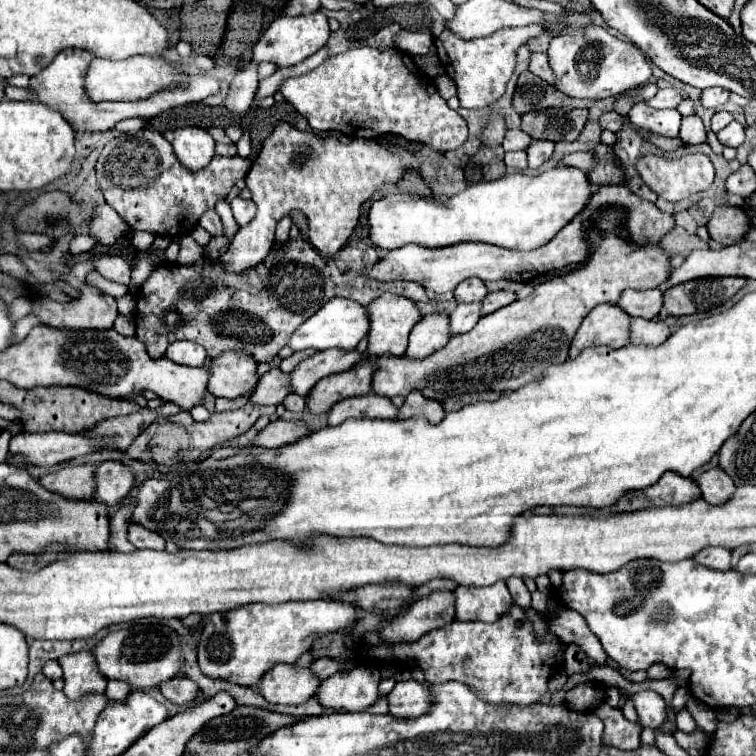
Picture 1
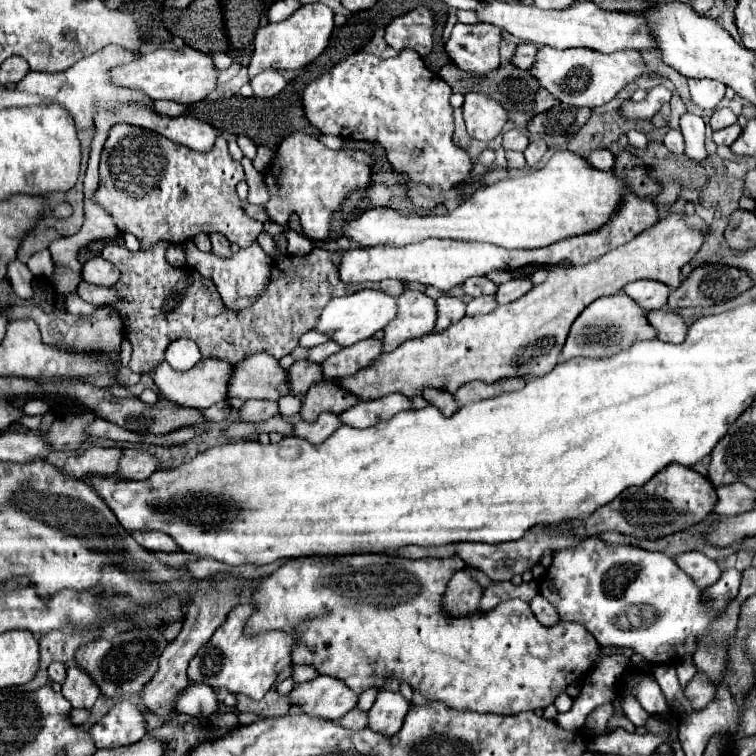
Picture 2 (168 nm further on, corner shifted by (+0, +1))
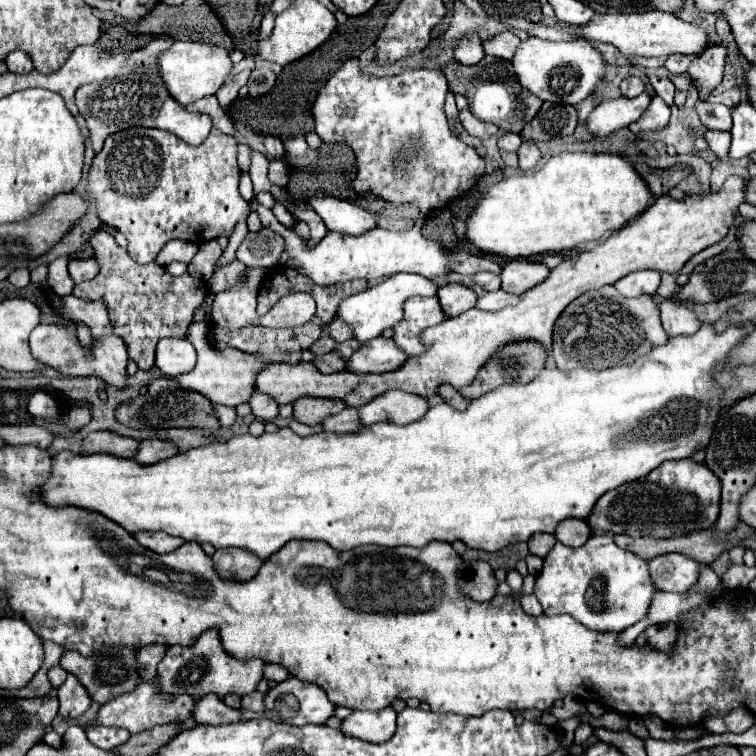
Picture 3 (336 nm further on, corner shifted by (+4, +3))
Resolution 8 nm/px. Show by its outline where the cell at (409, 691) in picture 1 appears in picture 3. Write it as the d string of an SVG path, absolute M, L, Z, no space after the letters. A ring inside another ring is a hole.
M392 706L378 712L354 710L346 720L342 720L340 728L348 736L366 742L386 742L396 732L396 712Z

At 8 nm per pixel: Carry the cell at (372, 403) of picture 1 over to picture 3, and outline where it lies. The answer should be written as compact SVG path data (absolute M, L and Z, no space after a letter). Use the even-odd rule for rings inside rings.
M390 390L360 406L358 416L362 426L372 426L376 422L410 424L414 420L420 420L420 416L424 416L426 410L428 404L422 396L402 390Z

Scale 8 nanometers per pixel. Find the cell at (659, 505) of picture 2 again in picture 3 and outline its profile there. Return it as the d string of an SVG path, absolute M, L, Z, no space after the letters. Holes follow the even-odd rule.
M690 458L662 462L646 478L626 482L616 490L606 492L586 518L592 530L606 530L626 536L654 536L672 538L708 528L718 518L720 480L706 468Z

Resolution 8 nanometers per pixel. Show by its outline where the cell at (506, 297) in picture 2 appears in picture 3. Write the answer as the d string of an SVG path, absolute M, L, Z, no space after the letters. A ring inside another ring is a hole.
M510 260L502 270L502 290L508 294L522 294L540 284L548 276L548 268L540 262Z

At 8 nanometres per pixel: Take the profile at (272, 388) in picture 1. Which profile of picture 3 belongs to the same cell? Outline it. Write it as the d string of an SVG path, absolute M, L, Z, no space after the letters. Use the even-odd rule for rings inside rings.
M334 352L316 356L314 362L316 362L316 366L318 366L318 370L320 370L322 374L332 374L332 372L338 372L338 370L344 370L344 368L346 368L346 360L340 358L340 356L334 354Z

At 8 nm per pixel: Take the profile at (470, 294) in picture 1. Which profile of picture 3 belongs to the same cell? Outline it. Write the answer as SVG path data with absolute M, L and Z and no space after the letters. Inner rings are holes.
M478 272L478 274L474 274L474 282L482 290L498 290L500 288L500 276L490 274L490 272Z

